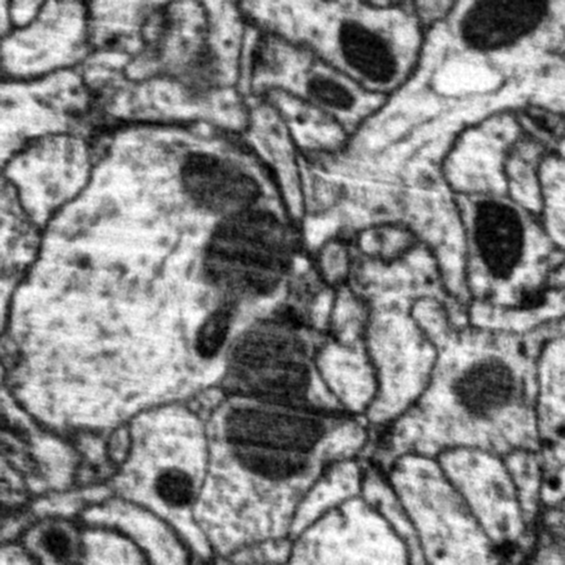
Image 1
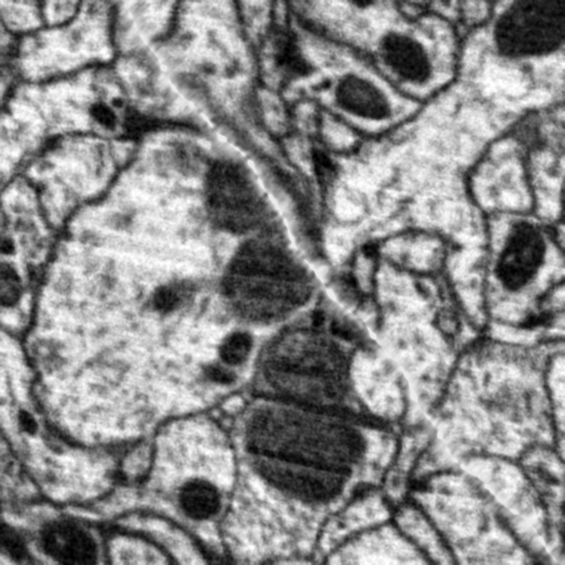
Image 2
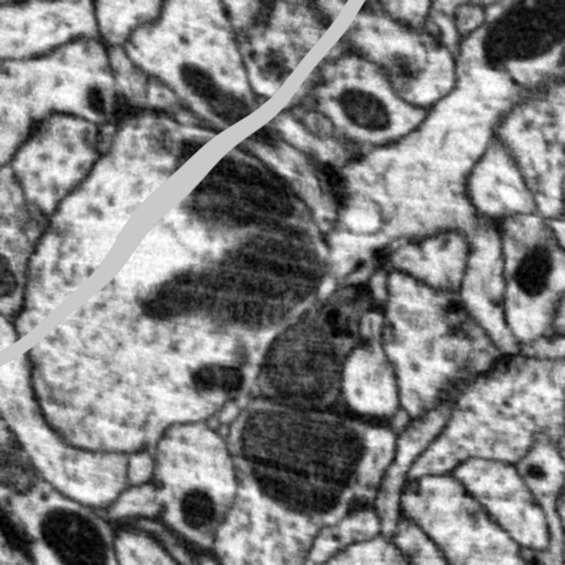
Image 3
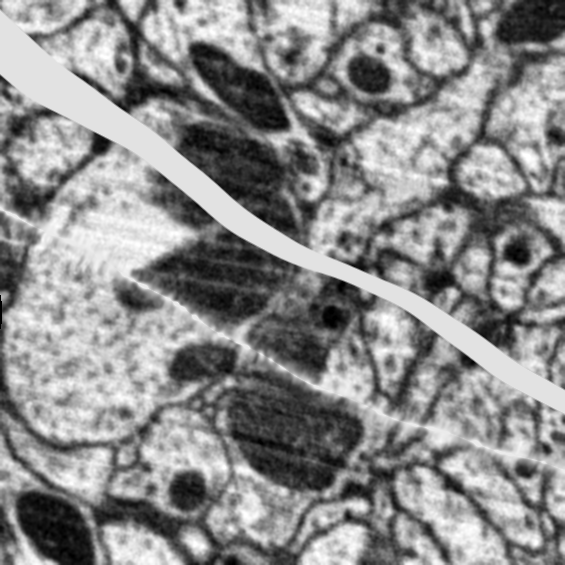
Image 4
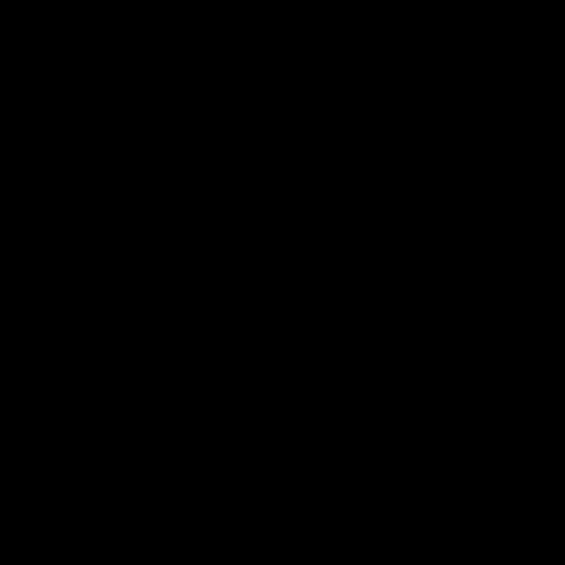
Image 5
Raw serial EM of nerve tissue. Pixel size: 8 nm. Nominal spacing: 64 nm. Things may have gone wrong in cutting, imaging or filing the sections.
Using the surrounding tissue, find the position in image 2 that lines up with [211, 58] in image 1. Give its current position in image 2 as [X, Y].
[239, 48]

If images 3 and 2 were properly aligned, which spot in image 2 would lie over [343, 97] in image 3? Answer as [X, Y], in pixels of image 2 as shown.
[340, 83]

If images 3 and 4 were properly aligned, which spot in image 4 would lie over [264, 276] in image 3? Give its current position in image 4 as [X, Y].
[242, 266]

